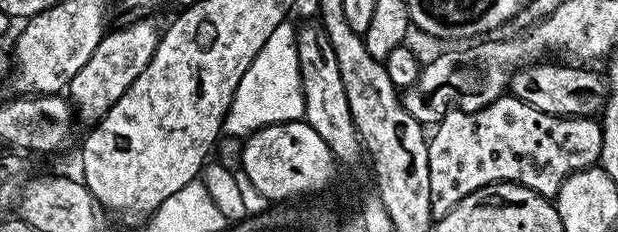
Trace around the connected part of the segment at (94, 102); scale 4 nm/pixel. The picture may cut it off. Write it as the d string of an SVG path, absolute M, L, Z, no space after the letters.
M136 22L133 26L124 26L121 30L105 33L104 39L94 48L94 56L86 60L82 72L70 80L66 91L77 119L85 118L88 124L95 124L103 118L104 113L142 76L146 64L154 56L157 44L160 43L161 31L156 30L152 22Z

